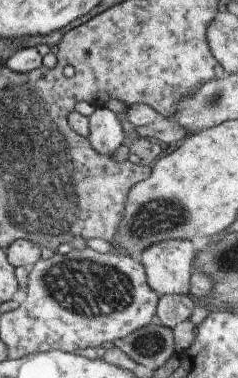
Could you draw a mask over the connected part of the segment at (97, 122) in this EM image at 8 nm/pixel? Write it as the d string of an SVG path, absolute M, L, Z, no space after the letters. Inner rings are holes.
M95 105L94 108L94 112L88 117L90 131L86 139L96 153L113 154L124 139L120 121L112 111L102 105Z

